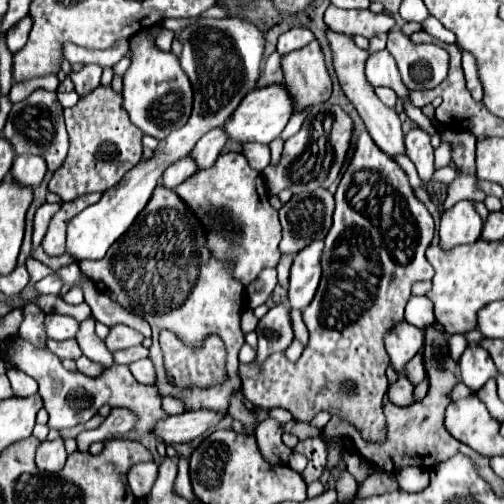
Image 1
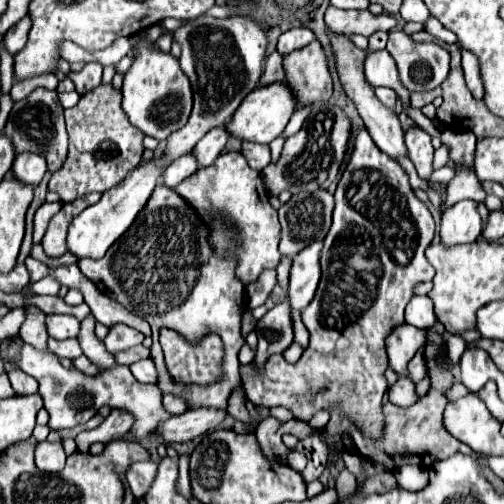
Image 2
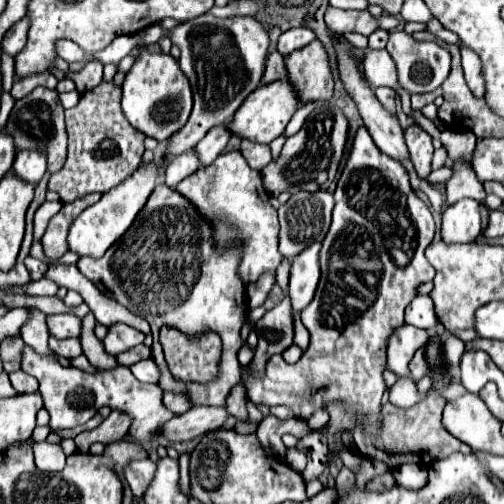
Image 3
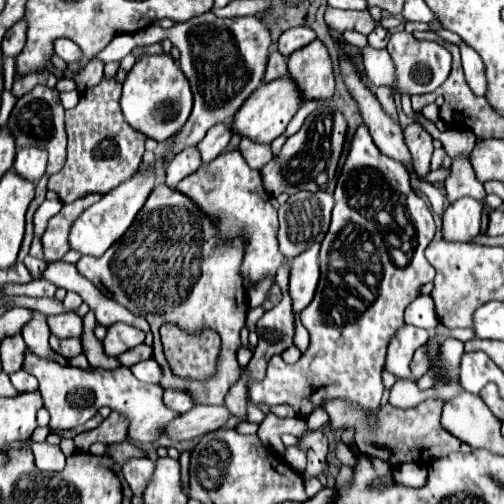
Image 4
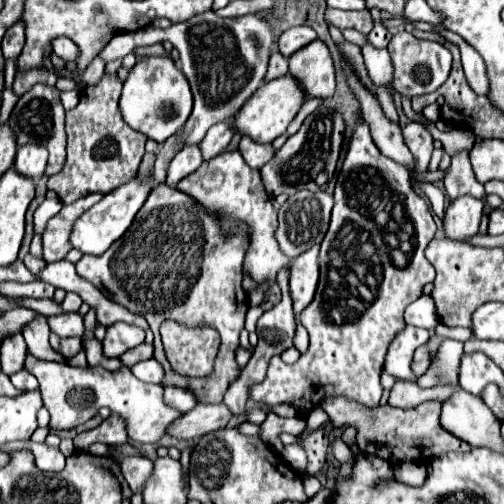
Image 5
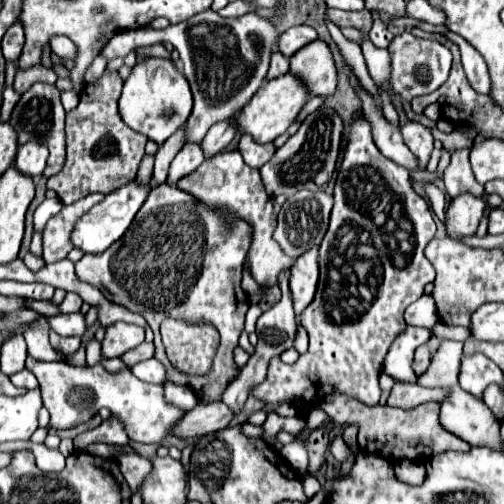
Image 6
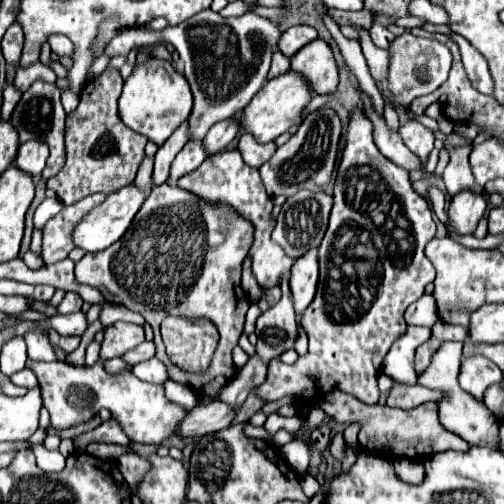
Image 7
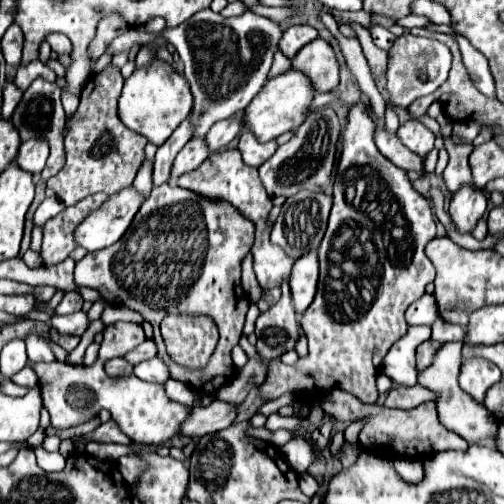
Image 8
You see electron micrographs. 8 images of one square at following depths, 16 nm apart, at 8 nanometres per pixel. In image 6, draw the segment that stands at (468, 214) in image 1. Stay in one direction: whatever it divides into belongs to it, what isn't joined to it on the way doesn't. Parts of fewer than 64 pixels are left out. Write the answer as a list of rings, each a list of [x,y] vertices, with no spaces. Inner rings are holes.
[[[462,194],[454,198],[446,210],[446,236],[452,240],[474,236],[484,214],[484,208],[484,198],[476,198],[472,194]]]

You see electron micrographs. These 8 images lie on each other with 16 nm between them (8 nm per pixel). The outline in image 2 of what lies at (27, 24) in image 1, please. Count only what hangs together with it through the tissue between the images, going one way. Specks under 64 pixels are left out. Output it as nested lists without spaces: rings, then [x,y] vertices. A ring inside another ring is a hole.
[[[26,16],[24,20],[20,20],[18,24],[14,24],[14,26],[6,32],[6,36],[4,36],[4,44],[6,44],[6,48],[8,48],[10,54],[16,54],[16,52],[20,52],[20,50],[24,48],[26,40],[28,40],[30,24],[32,24],[32,22],[30,22],[30,18]]]

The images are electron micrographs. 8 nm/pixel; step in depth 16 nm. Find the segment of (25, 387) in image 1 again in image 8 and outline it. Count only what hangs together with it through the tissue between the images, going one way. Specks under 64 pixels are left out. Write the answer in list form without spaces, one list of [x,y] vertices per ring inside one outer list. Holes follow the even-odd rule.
[[[22,368],[18,374],[12,376],[12,382],[18,384],[18,386],[26,386],[26,388],[34,388],[38,386],[38,380],[36,380],[36,374],[32,372],[32,368]]]

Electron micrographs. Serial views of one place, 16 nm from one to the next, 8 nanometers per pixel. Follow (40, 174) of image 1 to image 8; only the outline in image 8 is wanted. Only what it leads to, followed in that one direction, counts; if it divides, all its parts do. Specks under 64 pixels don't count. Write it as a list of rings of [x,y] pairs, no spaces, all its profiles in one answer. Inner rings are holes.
[[[26,140],[18,148],[16,164],[30,174],[40,174],[46,166],[46,158],[48,158],[48,144],[44,144],[44,140]]]

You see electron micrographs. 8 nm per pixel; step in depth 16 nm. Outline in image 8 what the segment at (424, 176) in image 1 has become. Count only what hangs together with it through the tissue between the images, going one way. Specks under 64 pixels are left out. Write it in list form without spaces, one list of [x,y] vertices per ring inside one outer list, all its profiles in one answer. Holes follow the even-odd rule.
[[[408,120],[398,128],[400,140],[422,160],[426,160],[428,152],[434,148],[434,134],[418,120]]]

